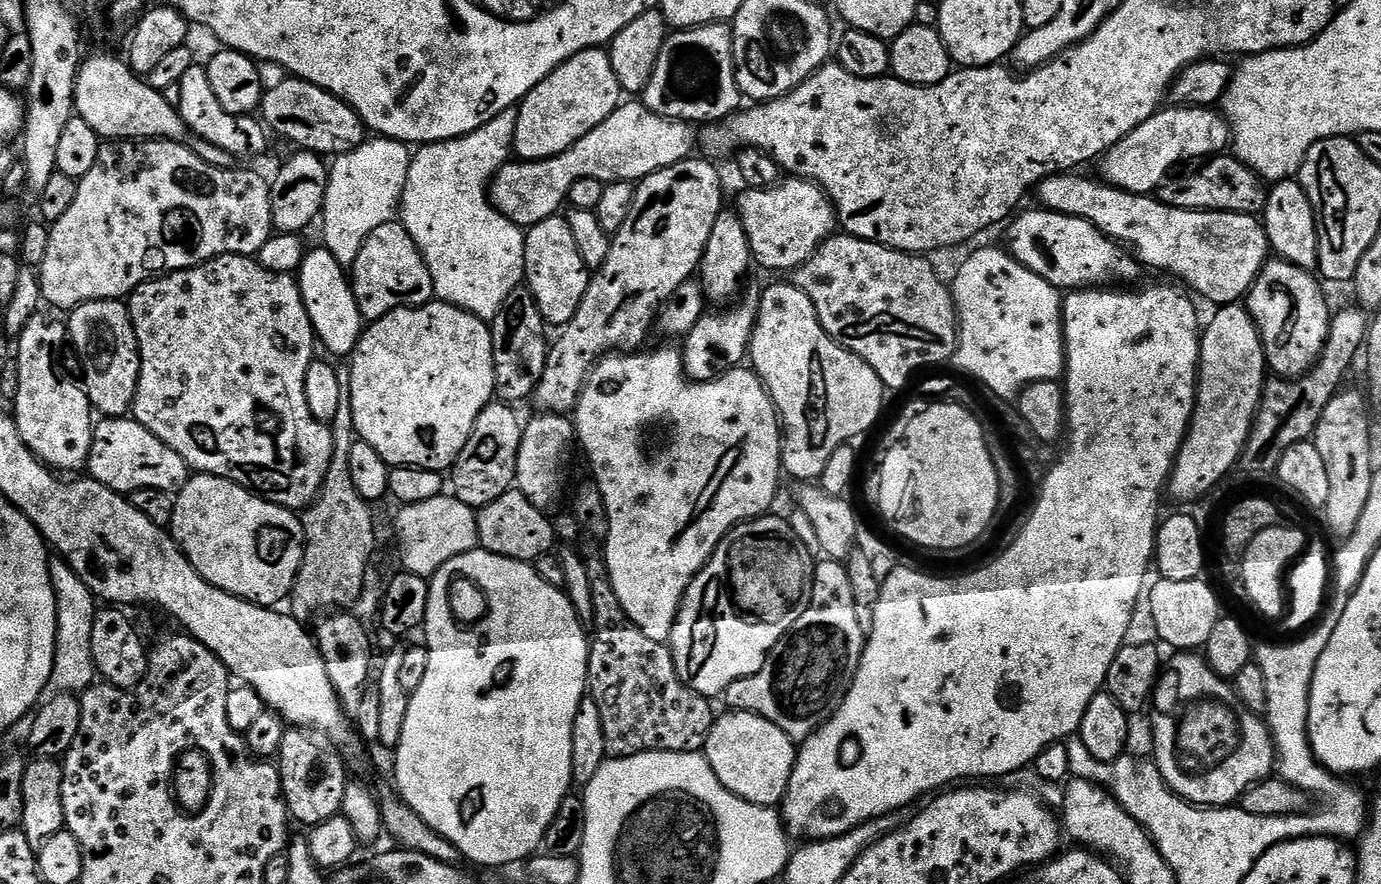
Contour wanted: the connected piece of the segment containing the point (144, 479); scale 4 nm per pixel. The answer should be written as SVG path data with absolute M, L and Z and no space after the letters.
M104 418L93 427L86 472L91 479L121 494L143 488L176 494L190 479L188 464L135 418Z

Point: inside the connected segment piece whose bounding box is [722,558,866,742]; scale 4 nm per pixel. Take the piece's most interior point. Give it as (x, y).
(808, 673)

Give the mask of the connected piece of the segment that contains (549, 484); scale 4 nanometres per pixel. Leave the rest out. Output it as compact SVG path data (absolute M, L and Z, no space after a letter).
M536 414L529 424L527 421L523 425L523 429L524 433L520 439L520 449L518 450L515 487L539 512L548 514L560 500L560 471L564 468L564 455L567 454L568 447L574 444L574 424L564 414Z

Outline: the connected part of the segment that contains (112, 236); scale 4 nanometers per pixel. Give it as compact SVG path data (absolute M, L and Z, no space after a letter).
M122 140L105 143L98 154L98 162L94 162L90 174L86 174L78 181L70 210L66 210L66 214L62 214L62 218L58 218L51 225L46 246L46 258L38 265L40 294L43 303L71 310L91 300L124 300L132 295L132 291L139 284L145 284L148 280L161 274L182 272L185 268L196 268L199 264L205 264L206 261L212 260L216 256L255 257L262 250L262 246L266 246L266 242L274 235L272 211L270 210L272 189L269 181L263 180L258 173L236 171L235 167L210 166L210 162L206 162L197 154L195 147L179 140Z

